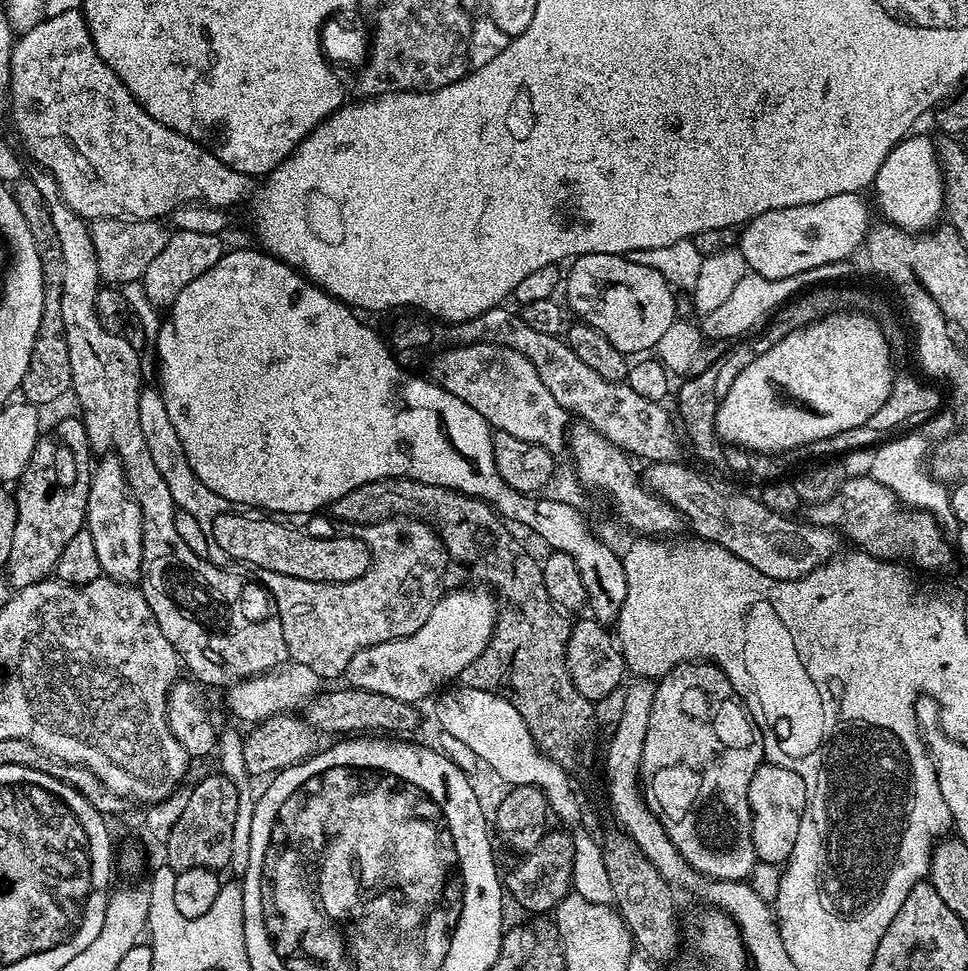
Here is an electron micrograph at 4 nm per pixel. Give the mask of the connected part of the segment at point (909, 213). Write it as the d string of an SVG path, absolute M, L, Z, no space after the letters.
M909 135L897 144L894 151L882 162L882 166L876 175L874 193L880 198L883 206L896 222L911 222L915 216L925 216L928 222L936 218L936 214L942 210L944 192L936 192L936 184L940 181L940 167L936 161L936 145L933 137Z

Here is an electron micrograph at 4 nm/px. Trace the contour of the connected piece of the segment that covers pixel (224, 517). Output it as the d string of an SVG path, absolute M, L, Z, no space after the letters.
M228 510L232 512L224 512L221 516L216 516L212 520L212 536L210 532L210 540L217 544L218 547L221 548L222 551L225 552L226 555L229 556L232 560L237 560L240 564L249 564L252 568L261 568L261 573L272 573L275 576L289 576L290 578L296 578L297 580L305 580L306 582L322 582L323 584L346 584L348 582L354 582L358 578L362 578L362 574L366 574L366 570L372 564L372 554L373 549L371 547L368 548L368 544L364 540L359 540L356 536L307 536L304 532L299 532L296 528L287 528L284 523L276 518L260 518L264 520L255 520L255 515L252 514L241 514L236 510Z

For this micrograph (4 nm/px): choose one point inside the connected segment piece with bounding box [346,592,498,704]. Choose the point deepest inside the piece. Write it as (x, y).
(409, 669)

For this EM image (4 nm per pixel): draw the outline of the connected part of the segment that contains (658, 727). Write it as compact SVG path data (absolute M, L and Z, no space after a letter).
M675 664L665 676L659 677L654 706L650 709L650 730L646 730L646 746L642 750L642 787L649 797L660 796L663 792L677 792L692 800L692 813L688 820L680 820L676 824L678 831L688 832L688 841L682 844L682 848L697 872L707 873L717 881L745 875L746 864L736 856L724 857L720 840L728 839L732 848L751 849L752 811L748 805L750 778L754 778L754 770L765 763L764 740L766 741L765 733L732 689L728 675L717 664Z

